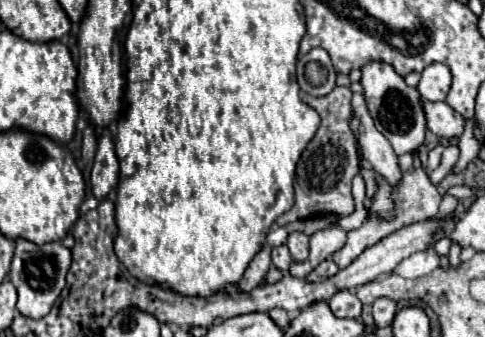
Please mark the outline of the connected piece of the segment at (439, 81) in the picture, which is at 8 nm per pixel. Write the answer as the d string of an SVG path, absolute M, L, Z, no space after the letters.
M432 63L422 71L422 79L418 83L418 91L426 101L444 101L450 91L450 69L442 63Z

